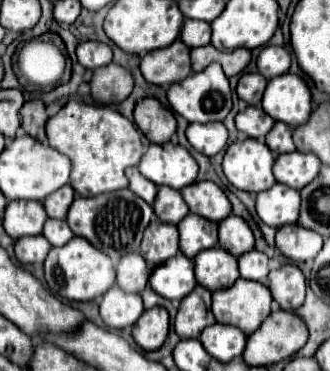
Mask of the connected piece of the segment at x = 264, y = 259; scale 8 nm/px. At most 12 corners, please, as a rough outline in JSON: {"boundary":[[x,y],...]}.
{"boundary":[[256,249],[238,257],[240,277],[264,283],[268,255]]}

